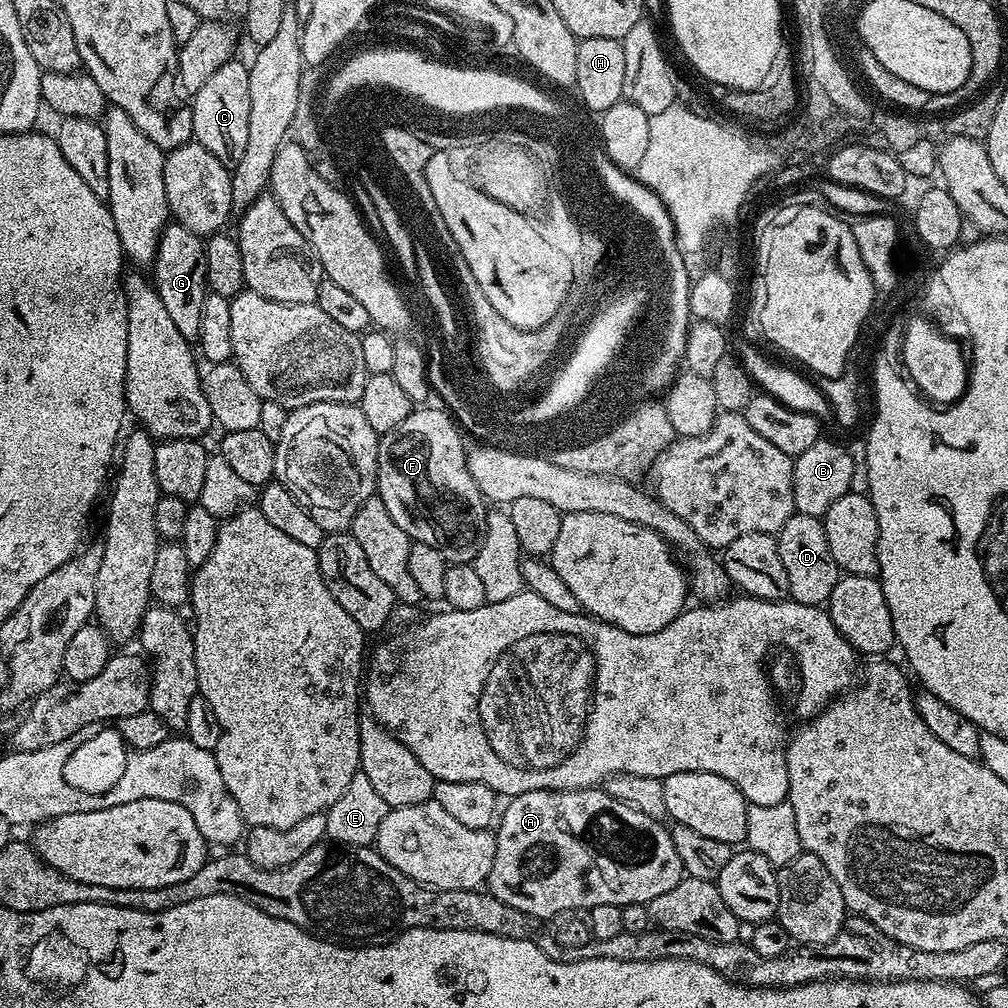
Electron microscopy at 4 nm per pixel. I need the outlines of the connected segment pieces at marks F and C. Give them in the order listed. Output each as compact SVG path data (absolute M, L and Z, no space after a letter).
M420 406L411 412L394 430L379 437L376 455L376 492L382 498L390 518L406 530L409 540L434 546L449 564L470 564L475 561L478 550L488 529L489 509L468 469L466 443L460 437L461 429L455 419L443 407Z
M233 58L218 66L218 70L214 70L210 78L206 78L206 82L190 100L192 134L195 143L206 146L206 150L210 150L210 154L214 154L218 162L229 166L236 165L238 158L242 158L246 150L246 137L250 130L248 64L244 62L239 64L238 60Z

